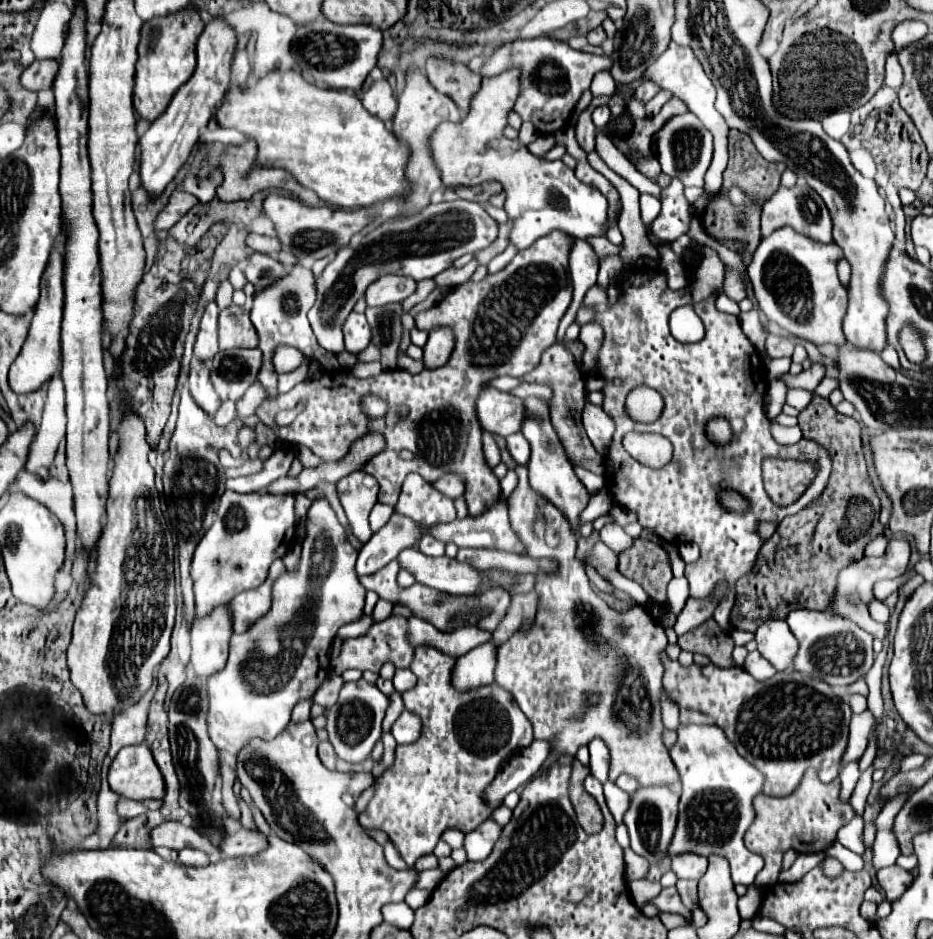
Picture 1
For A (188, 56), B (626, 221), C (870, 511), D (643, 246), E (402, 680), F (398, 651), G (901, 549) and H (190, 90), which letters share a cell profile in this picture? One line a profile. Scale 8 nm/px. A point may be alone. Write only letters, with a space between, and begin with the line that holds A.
A
B D
C
E
F
G
H

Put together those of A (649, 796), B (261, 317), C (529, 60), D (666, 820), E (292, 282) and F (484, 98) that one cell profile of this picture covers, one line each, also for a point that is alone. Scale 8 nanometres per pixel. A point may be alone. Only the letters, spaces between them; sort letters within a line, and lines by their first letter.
A D
B E
C
F

